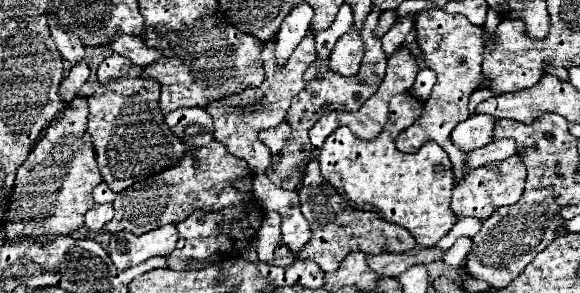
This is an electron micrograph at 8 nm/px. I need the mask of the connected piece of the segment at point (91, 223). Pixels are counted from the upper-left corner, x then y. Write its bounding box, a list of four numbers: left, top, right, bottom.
[84,205,114,231]

